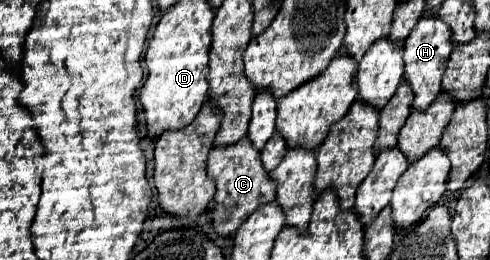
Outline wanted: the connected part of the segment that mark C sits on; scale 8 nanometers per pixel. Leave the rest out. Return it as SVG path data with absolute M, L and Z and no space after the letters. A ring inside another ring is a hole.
M244 136L230 146L214 146L208 154L208 174L216 180L216 196L212 206L212 222L218 234L234 234L238 226L264 202L276 198L276 184L260 162L260 152Z

